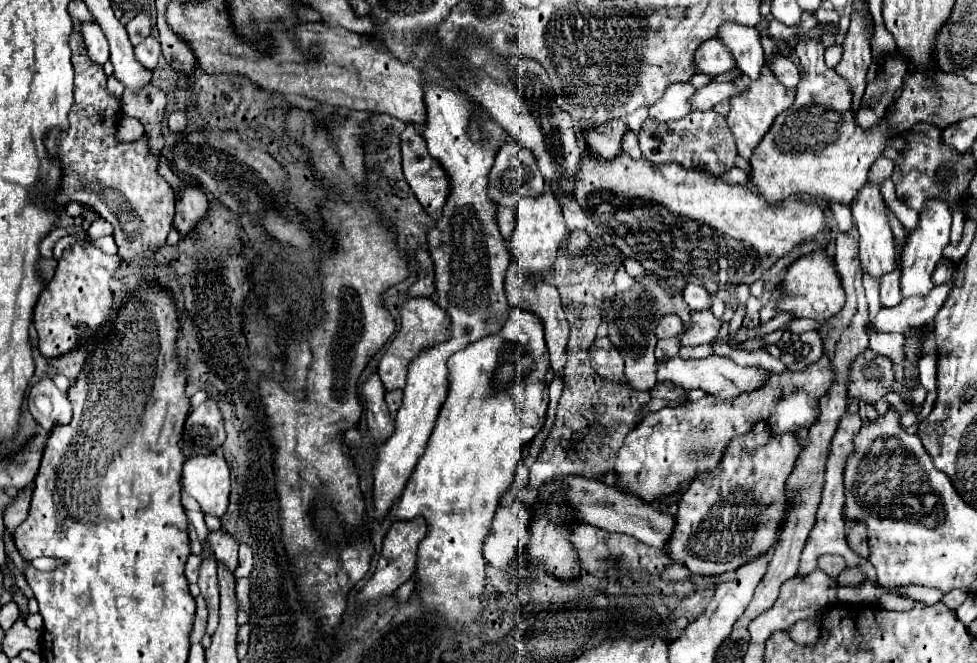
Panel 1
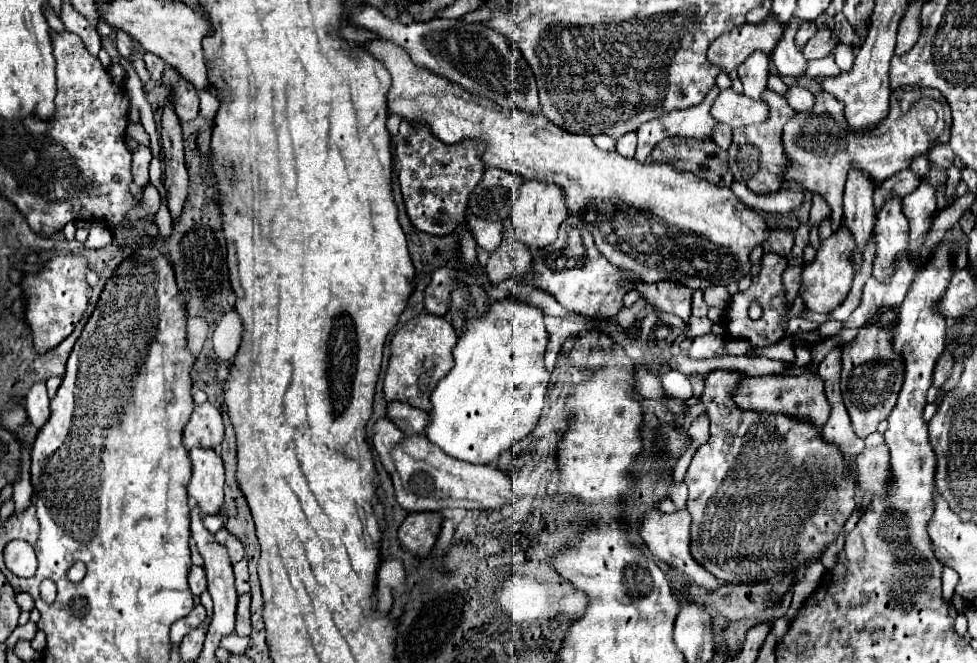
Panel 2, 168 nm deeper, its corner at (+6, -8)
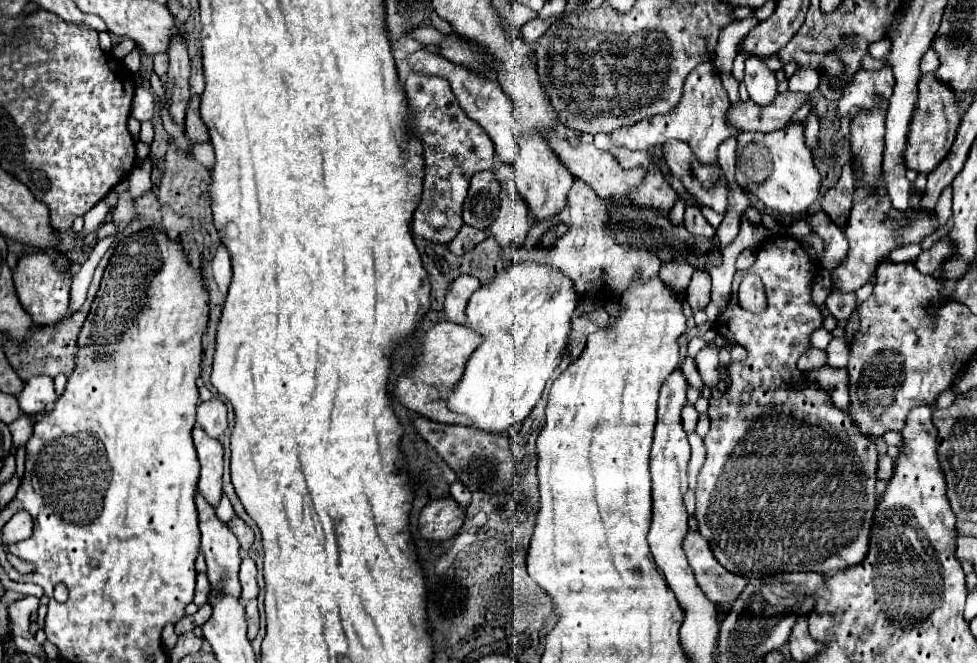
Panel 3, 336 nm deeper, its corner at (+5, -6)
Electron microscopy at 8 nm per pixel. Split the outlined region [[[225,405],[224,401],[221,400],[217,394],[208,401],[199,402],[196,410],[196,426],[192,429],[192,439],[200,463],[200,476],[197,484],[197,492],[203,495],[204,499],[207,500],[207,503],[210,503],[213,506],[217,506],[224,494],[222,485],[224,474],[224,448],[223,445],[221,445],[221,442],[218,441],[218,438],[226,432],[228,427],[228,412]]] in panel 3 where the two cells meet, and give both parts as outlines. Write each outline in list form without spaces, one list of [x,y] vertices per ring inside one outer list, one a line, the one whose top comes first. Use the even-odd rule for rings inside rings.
[[[219,395],[199,402],[196,410],[196,426],[201,426],[212,439],[218,439],[227,430],[227,407]]]
[[[194,426],[192,439],[200,463],[200,476],[197,492],[207,503],[217,506],[223,496],[223,457],[224,448],[218,439],[212,439],[201,426]]]

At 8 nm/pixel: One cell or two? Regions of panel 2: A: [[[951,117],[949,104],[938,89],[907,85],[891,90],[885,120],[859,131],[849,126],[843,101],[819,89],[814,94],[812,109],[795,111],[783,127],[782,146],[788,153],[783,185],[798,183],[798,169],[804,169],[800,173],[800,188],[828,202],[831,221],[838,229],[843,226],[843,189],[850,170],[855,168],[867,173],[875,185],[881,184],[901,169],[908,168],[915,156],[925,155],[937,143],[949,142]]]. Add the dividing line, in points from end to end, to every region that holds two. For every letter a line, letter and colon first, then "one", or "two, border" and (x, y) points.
A: one

